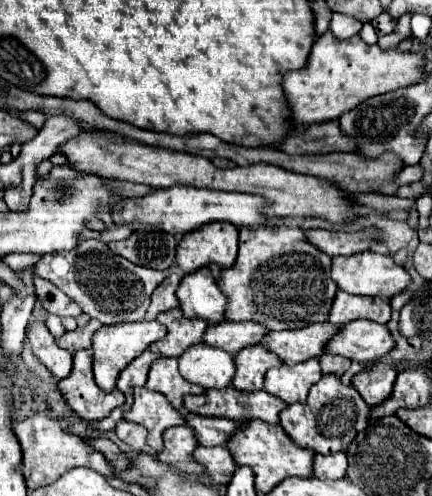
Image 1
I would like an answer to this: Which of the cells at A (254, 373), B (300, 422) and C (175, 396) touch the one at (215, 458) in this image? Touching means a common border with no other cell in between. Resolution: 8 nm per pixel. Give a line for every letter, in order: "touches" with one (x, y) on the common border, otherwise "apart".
A: apart
B: apart
C: apart

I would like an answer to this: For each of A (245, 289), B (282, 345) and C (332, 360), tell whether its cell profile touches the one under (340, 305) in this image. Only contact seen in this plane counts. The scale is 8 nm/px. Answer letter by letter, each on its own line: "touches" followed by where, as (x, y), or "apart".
A: touches (331, 304)
B: touches (333, 323)
C: apart

